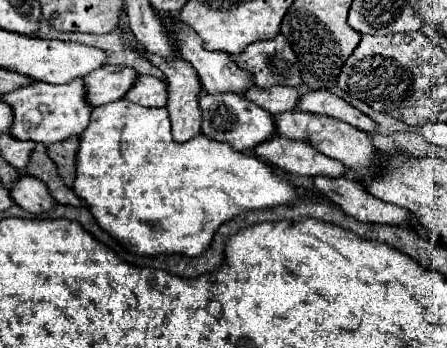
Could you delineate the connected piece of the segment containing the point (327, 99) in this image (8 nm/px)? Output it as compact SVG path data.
M308 90L306 94L300 96L298 108L302 112L338 118L338 120L342 120L342 122L346 122L362 132L372 132L376 128L374 120L370 120L366 114L362 114L354 106L350 106L346 100L338 98L336 94L332 94L328 90Z

